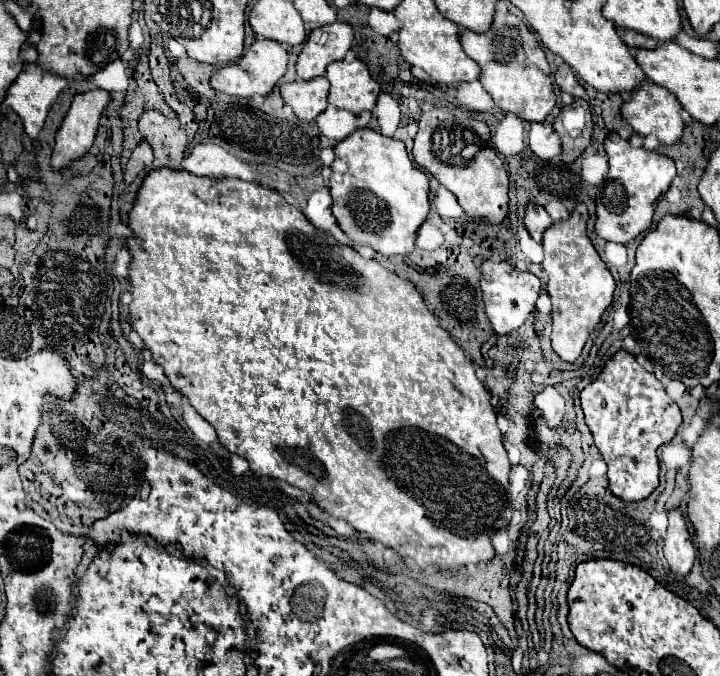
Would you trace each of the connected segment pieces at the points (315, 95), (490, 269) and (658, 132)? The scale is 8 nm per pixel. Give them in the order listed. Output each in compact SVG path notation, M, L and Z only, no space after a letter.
M325 76L313 80L295 80L281 86L281 98L293 108L297 118L313 122L327 108L329 82Z
M483 262L481 264L481 292L487 320L491 322L491 330L495 334L511 334L523 326L527 316L535 310L535 302L539 298L539 278L529 272L521 272L507 262Z
M643 82L635 92L631 92L631 100L623 104L621 112L623 112L623 118L631 124L631 128L641 134L641 136L647 136L655 130L655 136L659 138L661 144L677 144L683 136L683 128L685 128L685 122L681 120L679 116L679 110L681 110L681 104L679 100L665 88L657 86L657 84L651 84L651 82Z

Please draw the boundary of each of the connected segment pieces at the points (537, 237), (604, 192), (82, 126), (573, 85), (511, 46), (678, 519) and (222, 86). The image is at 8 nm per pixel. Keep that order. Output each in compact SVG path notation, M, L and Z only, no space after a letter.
M529 204L527 206L527 214L525 214L525 228L529 230L531 238L535 242L541 242L543 238L543 232L553 226L553 220L549 218L549 214L545 212L543 206L535 206L535 204Z
M615 132L607 136L605 152L609 158L609 172L603 184L597 188L595 232L603 240L629 244L651 226L657 202L661 196L665 196L675 178L675 162L657 152L633 148Z
M91 90L75 96L55 138L57 142L51 158L53 168L67 168L73 160L87 154L87 150L93 144L101 112L109 104L109 100L109 94L103 90Z
M561 64L561 66L557 68L557 72L555 72L555 82L557 82L557 86L559 86L563 92L571 94L573 98L583 98L583 100L587 100L585 88L577 82L573 70L571 70L567 64Z
M497 12L495 22L487 34L465 30L461 34L461 44L467 56L471 56L481 66L483 74L479 82L499 108L513 112L527 122L543 122L555 108L557 96L553 92L553 82L549 76L549 62L537 38L523 24L523 20L519 20L511 12Z
M669 510L669 528L663 544L665 558L675 574L687 574L695 562L695 544L679 510Z
M255 40L253 46L235 64L227 64L215 72L215 76L211 78L211 86L217 92L225 92L233 96L255 96L255 94L265 96L275 88L275 84L287 72L287 62L289 62L289 54L279 42Z

